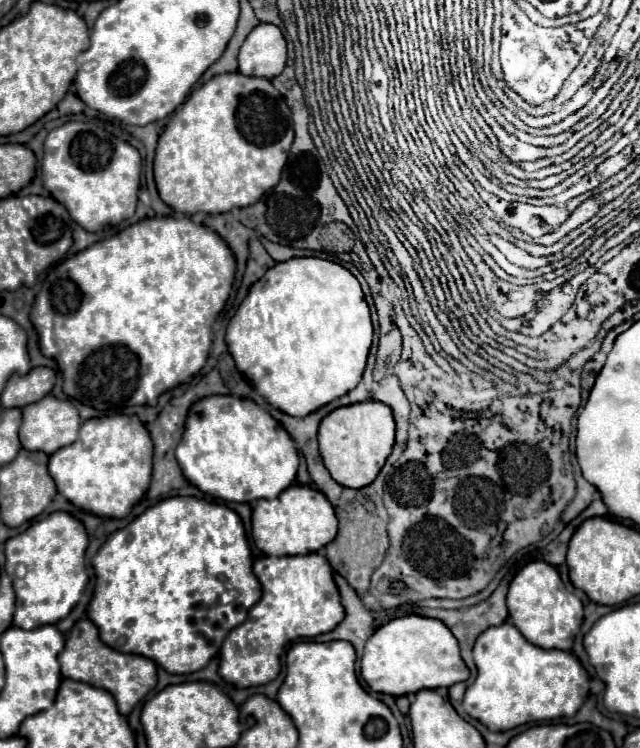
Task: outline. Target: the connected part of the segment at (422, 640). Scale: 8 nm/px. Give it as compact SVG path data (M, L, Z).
M416 614L394 618L368 638L360 674L370 690L392 696L414 694L422 688L450 688L470 676L460 656L460 646L456 644L452 632L448 632L448 626L436 618Z

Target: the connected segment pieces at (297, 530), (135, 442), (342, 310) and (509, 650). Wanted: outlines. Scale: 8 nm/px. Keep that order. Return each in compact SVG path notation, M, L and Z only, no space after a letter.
M292 484L276 500L256 500L252 504L252 538L268 556L296 556L322 550L336 538L338 518L328 498L310 488Z
M114 414L102 418L90 418L80 426L80 436L74 444L56 450L50 456L48 472L56 482L56 488L64 498L68 498L78 508L92 512L96 516L108 518L124 518L130 514L132 506L144 496L152 476L152 438L146 426L140 422L136 414Z
M290 258L272 266L248 292L226 330L236 368L278 410L306 416L352 390L372 346L370 308L356 276L322 258Z
M510 622L488 628L488 632L478 636L474 644L474 662L478 676L466 690L462 708L494 732L528 722L574 716L590 692L588 672L572 652L538 648L524 640L520 630Z

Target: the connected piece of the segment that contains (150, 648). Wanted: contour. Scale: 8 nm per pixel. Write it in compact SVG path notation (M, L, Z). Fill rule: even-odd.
M174 496L174 498L166 498L160 500L158 504L154 504L152 508L148 508L146 512L142 512L138 518L134 518L126 528L116 530L114 534L110 534L110 538L102 544L102 548L98 550L98 554L92 558L92 566L96 570L96 588L94 588L94 598L88 606L88 618L96 624L98 632L100 632L100 640L104 640L104 644L108 644L110 648L118 650L118 652L128 652L128 654L138 654L138 656L146 656L152 662L156 662L158 666L162 666L166 672L172 674L190 674L196 670L202 670L220 650L220 644L224 640L224 636L238 624L242 624L248 616L248 610L260 600L262 596L262 588L260 582L256 580L254 572L252 572L252 554L250 554L250 546L246 540L246 532L242 526L240 516L224 506L224 504L216 504L216 502L208 502L208 500L200 500L194 496ZM224 592L236 592L236 598L232 604L222 606L218 602L218 598Z

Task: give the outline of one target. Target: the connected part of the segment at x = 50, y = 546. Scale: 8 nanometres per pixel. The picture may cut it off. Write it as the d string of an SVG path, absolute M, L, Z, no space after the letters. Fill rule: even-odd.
M62 510L36 520L28 530L6 540L6 572L12 578L16 592L14 626L32 630L44 624L56 624L70 614L88 584L84 566L86 548L88 534L84 524ZM18 566L26 568L24 576L16 574Z

